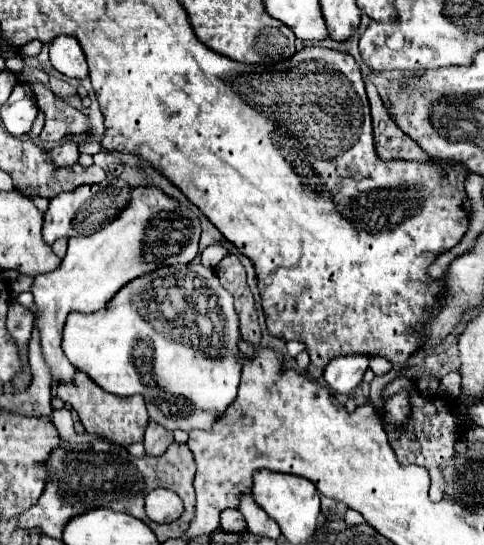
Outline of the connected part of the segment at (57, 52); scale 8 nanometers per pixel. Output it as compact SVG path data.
M57 36L49 44L49 60L51 60L51 66L57 72L65 74L67 78L83 80L89 76L85 54L83 54L79 42L71 36Z

